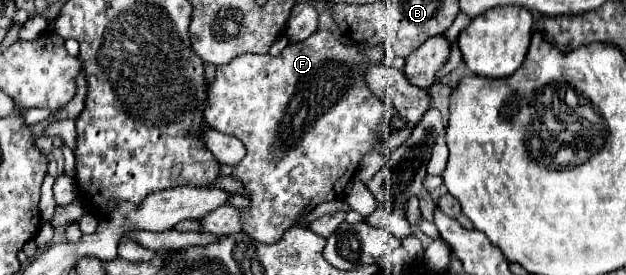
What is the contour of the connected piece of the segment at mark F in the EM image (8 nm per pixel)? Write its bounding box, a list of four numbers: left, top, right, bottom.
[206,30,396,244]

